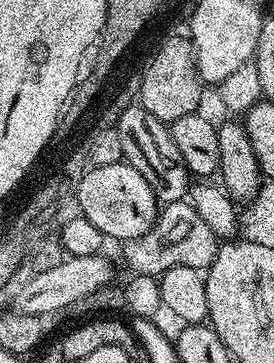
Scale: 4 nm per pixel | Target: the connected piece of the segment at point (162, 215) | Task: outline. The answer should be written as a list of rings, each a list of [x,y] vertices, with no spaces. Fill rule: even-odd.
[[[191,200],[167,202],[157,212],[154,227],[138,239],[123,246],[124,261],[133,274],[159,278],[161,273],[170,271],[170,267],[194,267],[207,271],[214,263],[218,248],[218,238],[210,226],[202,220],[202,215],[194,211]]]

